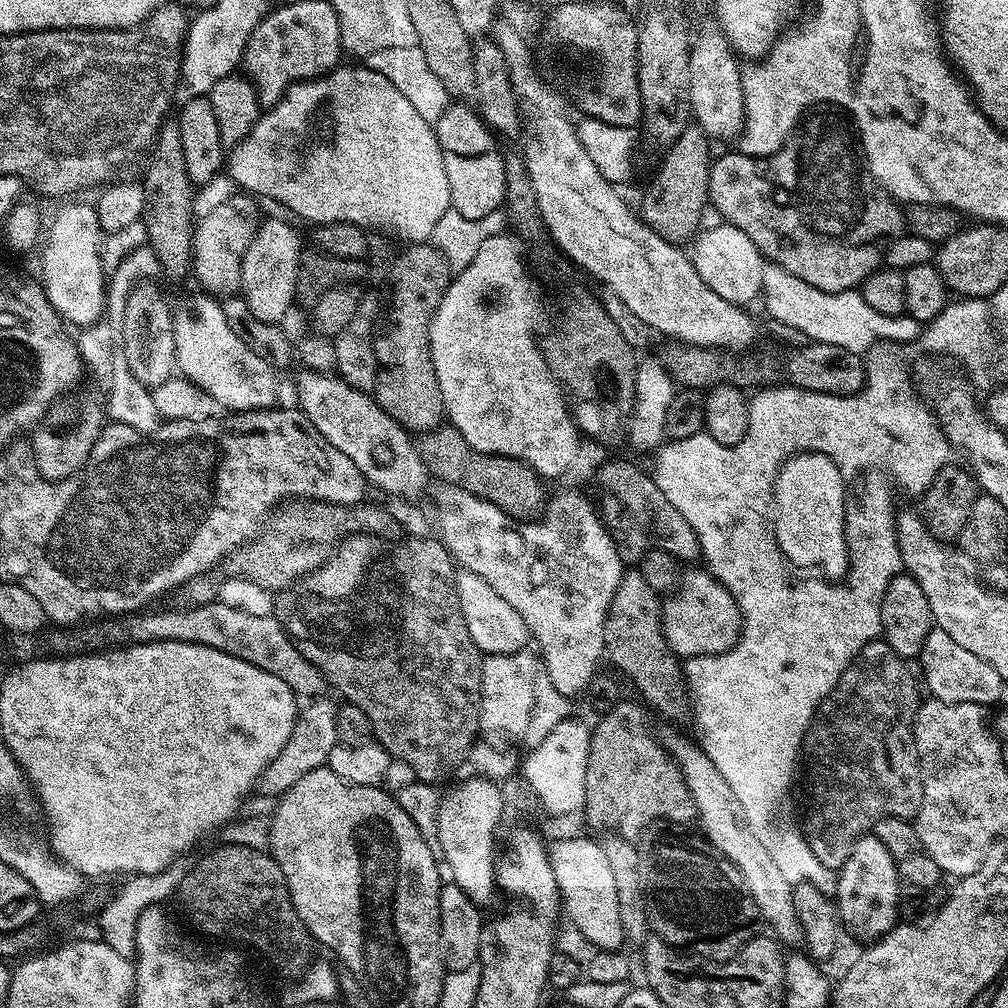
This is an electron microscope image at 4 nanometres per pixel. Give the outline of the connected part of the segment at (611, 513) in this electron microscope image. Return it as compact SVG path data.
M608 458L599 466L596 474L596 488L600 491L600 519L616 543L621 560L638 562L652 550L662 550L680 562L696 562L701 559L700 543L694 534L694 526L690 526L690 522L686 522L686 518L682 518L682 514L670 506L670 498L662 494L649 473L647 476L638 465L628 460Z

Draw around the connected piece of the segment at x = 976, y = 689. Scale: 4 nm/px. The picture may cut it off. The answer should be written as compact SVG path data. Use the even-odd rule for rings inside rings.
M933 627L928 633L926 642L922 646L918 657L920 668L924 671L922 684L925 689L929 688L931 695L937 700L947 704L957 704L958 702L974 702L991 706L1000 696L1000 691L1005 691L1005 684L1001 682L998 670L990 666L990 662L982 662L982 658L970 654L970 650L958 646L946 630ZM925 684L925 685L924 685Z

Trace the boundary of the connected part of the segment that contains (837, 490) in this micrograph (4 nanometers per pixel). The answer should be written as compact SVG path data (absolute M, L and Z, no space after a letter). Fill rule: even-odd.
M820 452L793 455L776 475L776 502L777 511L783 518L800 516L801 522L816 535L816 544L820 547L819 571L830 578L847 576L848 550L844 541L846 489L836 463Z

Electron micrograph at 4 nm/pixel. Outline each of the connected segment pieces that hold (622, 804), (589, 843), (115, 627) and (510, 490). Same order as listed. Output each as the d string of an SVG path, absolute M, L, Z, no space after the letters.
M621 702L613 706L609 712L603 713L599 717L600 720L591 729L592 737L590 738L590 754L586 758L586 798L584 799L584 807L582 809L582 816L588 819L588 824L592 828L609 828L609 833L622 836L625 838L639 837L640 833L645 828L649 827L653 822L664 822L660 820L673 820L676 824L688 824L693 823L696 820L696 807L694 806L694 798L690 794L690 790L686 786L686 782L682 778L680 773L680 767L676 765L675 760L672 759L670 753L665 752L663 743L659 739L656 740L648 733L648 716L643 703L627 704L627 702Z
M582 836L560 838L547 845L548 861L554 871L554 880L560 902L577 930L601 951L617 951L625 941L621 911L618 908L618 890L614 873L603 845Z
M219 602L179 607L168 608L165 612L130 614L121 619L121 623L109 623L107 628L114 632L111 643L127 646L146 642L190 642L198 646L210 646L234 658L242 658L242 662L250 662L250 666L258 666L258 670L274 674L274 678L282 678L282 682L286 682L286 686L290 686L298 698L320 698L325 695L324 675L301 654L275 615L246 614L246 610L234 610L234 606Z
M447 422L439 428L419 433L415 445L425 468L437 481L452 484L486 502L494 502L494 506L501 508L505 516L517 516L520 522L540 515L546 503L545 481L529 464L509 456L482 454L482 450L474 450L474 446L470 446L470 442L466 442L466 438L462 438L462 434L458 434L458 430Z

